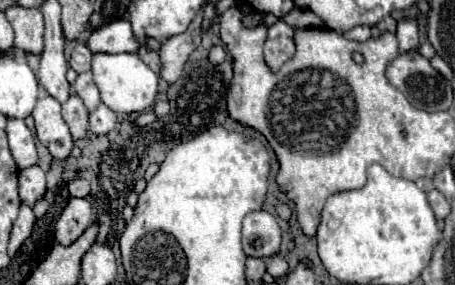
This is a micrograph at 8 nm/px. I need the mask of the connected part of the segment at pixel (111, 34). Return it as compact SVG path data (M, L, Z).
M124 18L112 20L110 24L104 24L102 28L94 30L88 48L92 52L108 52L108 54L118 54L118 52L138 52L144 44L134 36L132 24Z

